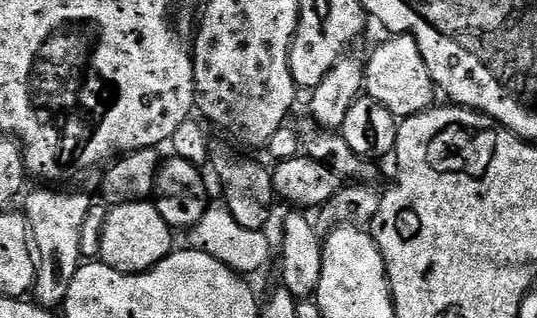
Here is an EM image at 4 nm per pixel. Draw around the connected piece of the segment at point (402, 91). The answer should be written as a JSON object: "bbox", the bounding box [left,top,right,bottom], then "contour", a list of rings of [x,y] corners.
{"bbox":[363,34,437,118],"contour":[[[395,34],[384,44],[379,44],[368,55],[363,69],[366,95],[373,97],[381,106],[385,106],[396,118],[412,116],[424,112],[436,103],[437,89],[429,74],[429,66],[425,66],[425,58],[421,58],[421,50],[410,34]]]}

